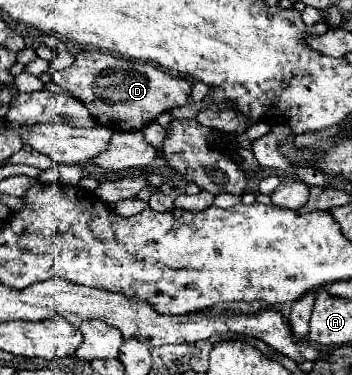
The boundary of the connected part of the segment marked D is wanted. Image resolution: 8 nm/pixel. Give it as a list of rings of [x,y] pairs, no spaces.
[[[82,49],[72,67],[56,71],[52,81],[80,99],[94,119],[112,131],[138,131],[158,119],[160,113],[182,107],[190,101],[192,83],[174,77],[152,63],[136,59],[120,59],[112,53]]]

